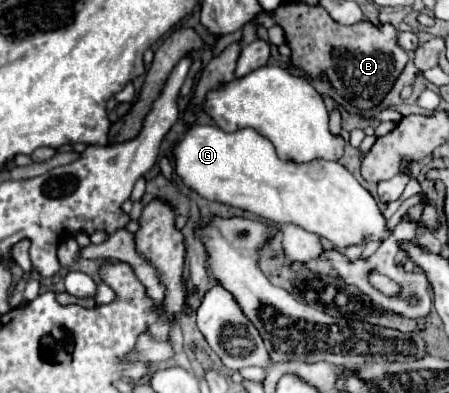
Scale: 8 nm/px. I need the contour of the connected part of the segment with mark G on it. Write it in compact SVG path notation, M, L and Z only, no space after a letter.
M210 124L192 126L174 144L172 158L182 182L204 200L240 208L276 224L296 224L330 240L334 248L372 240L382 242L392 234L378 200L342 164L328 160L308 164L280 160L270 140L252 128L222 132Z

